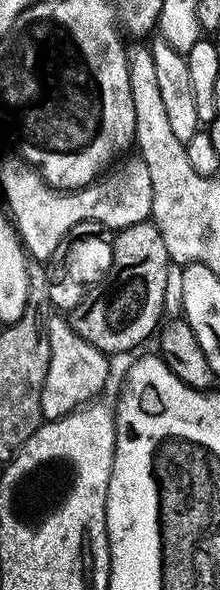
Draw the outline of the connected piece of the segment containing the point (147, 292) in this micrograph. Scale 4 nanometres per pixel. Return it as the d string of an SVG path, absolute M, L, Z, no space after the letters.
M149 220L119 231L116 234L116 244L112 247L110 269L103 283L104 291L101 294L93 293L82 304L78 304L76 310L71 311L70 321L74 332L78 332L82 340L94 344L94 348L109 356L128 354L131 350L138 349L152 333L153 337L161 329L162 319L165 317L164 301L168 298L168 266L170 267L170 259L166 240L155 222Z

